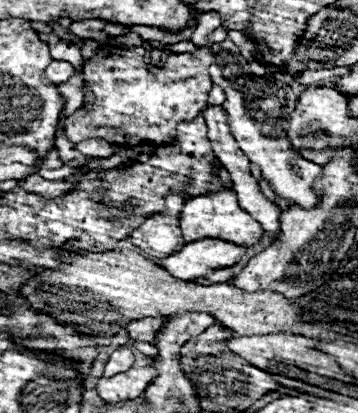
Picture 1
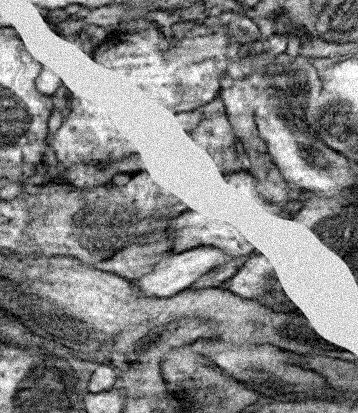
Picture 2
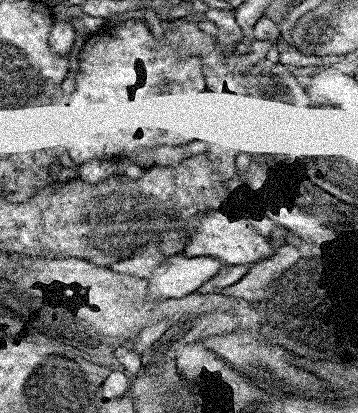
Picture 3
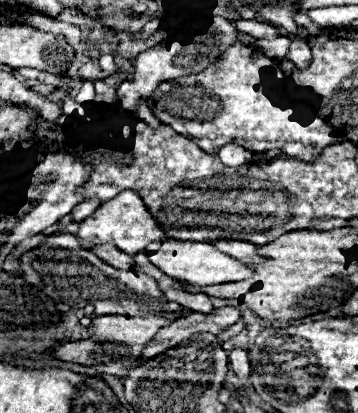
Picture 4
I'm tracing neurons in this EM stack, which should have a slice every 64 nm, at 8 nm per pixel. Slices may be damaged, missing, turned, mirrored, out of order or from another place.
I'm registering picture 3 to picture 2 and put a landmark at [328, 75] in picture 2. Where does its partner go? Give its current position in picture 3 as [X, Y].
[307, 81]

